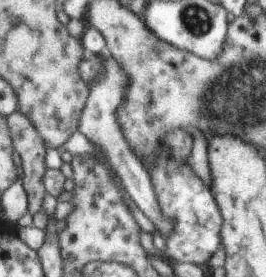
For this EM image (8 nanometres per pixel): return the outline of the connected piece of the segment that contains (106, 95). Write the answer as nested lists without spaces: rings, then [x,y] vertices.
[[[105,52],[97,57],[102,62],[102,72],[97,74],[92,82],[87,83],[89,94],[87,95],[87,102],[85,102],[83,113],[80,115],[79,125],[76,130],[81,135],[85,135],[102,152],[106,161],[113,168],[113,173],[119,177],[122,186],[125,187],[125,191],[131,201],[151,221],[155,227],[155,231],[161,237],[165,237],[171,231],[172,222],[166,220],[161,215],[150,177],[139,157],[128,146],[119,121],[116,119],[116,111],[119,109],[120,103],[124,101],[126,91],[128,90],[128,77],[126,76],[125,69],[121,67],[120,63],[113,56]]]

